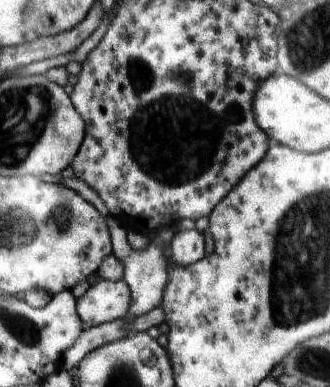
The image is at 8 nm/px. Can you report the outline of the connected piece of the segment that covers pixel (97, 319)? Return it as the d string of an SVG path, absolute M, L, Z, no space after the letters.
M97 279L89 289L77 299L77 313L85 329L113 323L115 319L125 319L131 307L131 289L121 281Z

